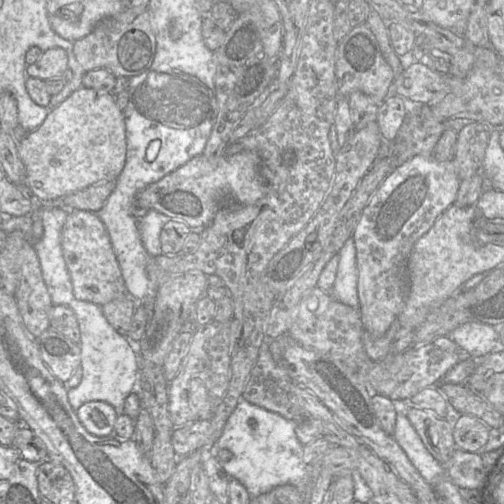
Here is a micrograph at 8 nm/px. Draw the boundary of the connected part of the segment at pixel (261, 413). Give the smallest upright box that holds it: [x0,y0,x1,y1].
[213,398,312,500]

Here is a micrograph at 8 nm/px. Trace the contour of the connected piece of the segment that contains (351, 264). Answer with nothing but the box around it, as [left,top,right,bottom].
[331,237,359,308]

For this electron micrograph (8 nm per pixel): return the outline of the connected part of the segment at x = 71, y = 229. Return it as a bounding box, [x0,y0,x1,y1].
[61,209,127,306]

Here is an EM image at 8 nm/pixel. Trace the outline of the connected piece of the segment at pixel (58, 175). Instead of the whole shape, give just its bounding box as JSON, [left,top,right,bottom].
[17,87,126,201]

